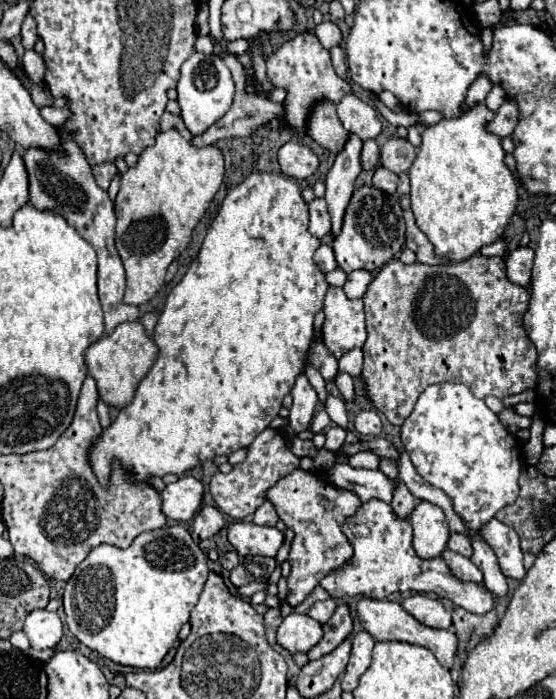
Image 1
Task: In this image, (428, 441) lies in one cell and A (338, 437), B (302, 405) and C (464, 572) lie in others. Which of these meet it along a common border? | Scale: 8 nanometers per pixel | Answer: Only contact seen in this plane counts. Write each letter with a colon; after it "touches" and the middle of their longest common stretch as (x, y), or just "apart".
A: apart
B: apart
C: touches (478, 569)

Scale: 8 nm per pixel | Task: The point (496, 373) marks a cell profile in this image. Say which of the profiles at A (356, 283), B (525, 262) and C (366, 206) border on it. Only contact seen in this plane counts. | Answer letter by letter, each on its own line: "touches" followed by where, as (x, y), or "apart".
A: touches (366, 289)
B: touches (510, 279)
C: touches (388, 261)

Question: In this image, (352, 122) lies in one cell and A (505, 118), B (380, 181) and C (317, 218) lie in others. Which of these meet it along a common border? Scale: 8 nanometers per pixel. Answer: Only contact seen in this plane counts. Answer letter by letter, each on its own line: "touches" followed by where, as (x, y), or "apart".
A: apart
B: apart
C: apart

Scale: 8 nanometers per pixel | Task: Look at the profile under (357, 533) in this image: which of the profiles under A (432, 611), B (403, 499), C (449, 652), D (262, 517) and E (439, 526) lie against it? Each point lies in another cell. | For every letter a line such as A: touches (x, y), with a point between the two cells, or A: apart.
A: touches (430, 594)
B: touches (396, 514)
C: touches (375, 598)
D: apart
E: touches (414, 548)

